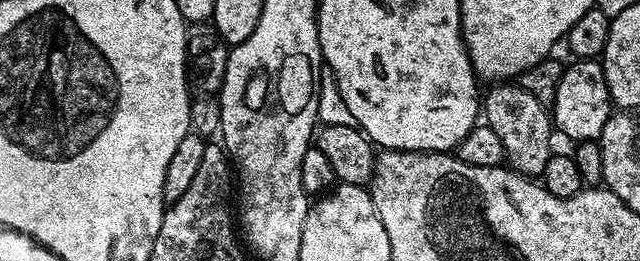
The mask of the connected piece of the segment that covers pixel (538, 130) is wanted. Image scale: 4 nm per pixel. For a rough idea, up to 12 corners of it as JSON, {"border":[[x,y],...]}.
{"border":[[514,81],[485,92],[485,126],[506,163],[540,177],[552,115]]}

